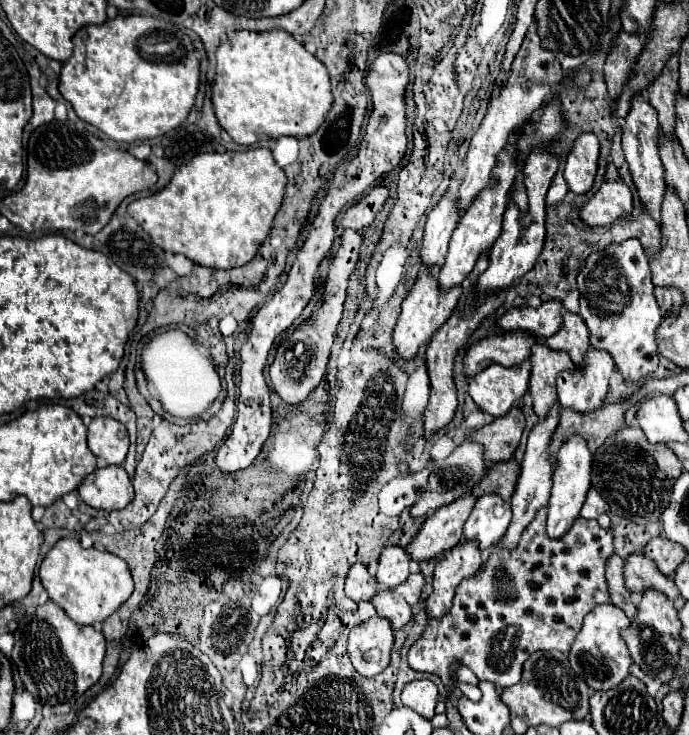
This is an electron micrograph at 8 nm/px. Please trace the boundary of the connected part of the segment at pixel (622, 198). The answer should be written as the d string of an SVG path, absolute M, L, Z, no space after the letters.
M604 181L580 207L580 219L592 227L606 227L632 211L632 191L622 181Z

